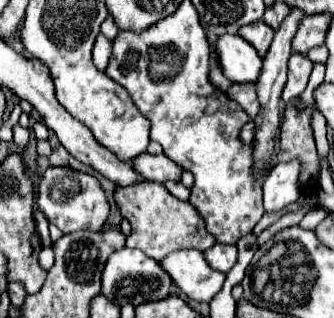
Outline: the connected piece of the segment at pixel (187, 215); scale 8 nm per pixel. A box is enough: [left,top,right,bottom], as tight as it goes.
[115,182,217,262]

